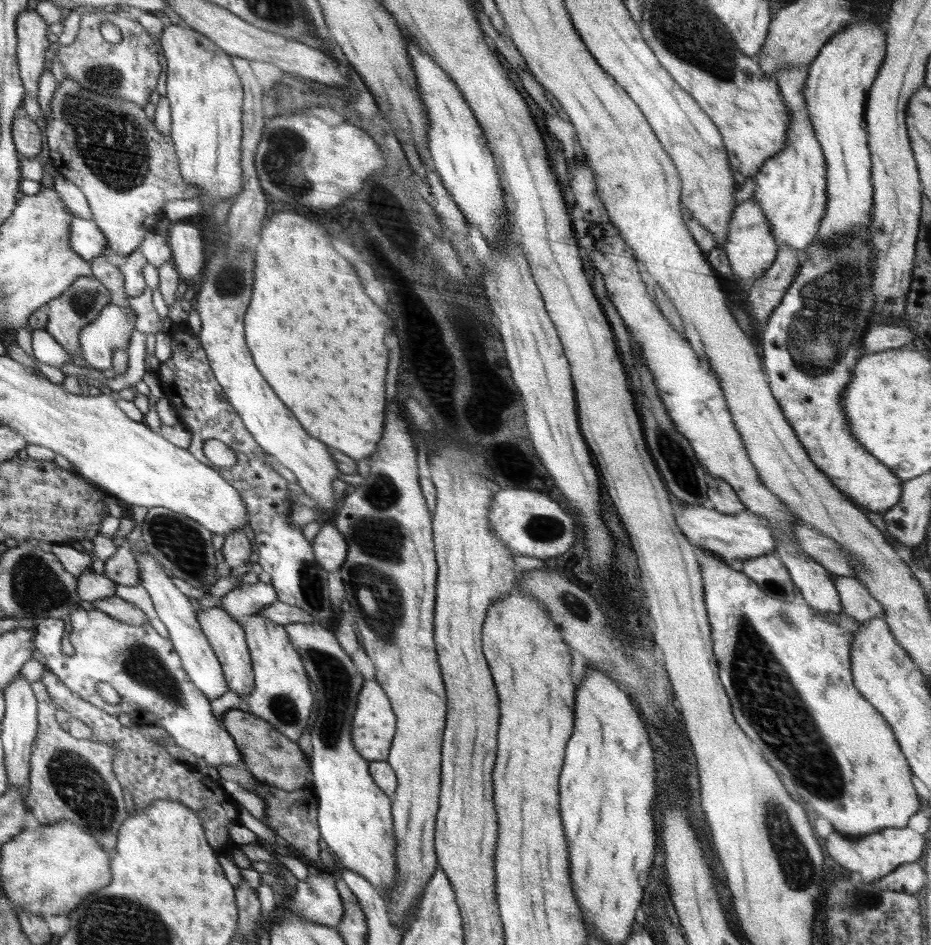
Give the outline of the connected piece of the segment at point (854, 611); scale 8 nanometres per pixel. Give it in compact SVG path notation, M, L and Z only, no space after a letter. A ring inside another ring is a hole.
M838 575L834 586L841 600L841 611L859 624L885 615L883 604L868 594L860 580Z

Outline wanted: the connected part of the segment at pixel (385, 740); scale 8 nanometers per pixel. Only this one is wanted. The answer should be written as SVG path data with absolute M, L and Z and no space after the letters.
M369 680L363 683L359 692L359 702L353 724L351 736L355 748L366 760L386 761L390 758L390 750L395 738L395 731L398 727L398 717L392 712L391 701L384 694L382 686L376 680Z

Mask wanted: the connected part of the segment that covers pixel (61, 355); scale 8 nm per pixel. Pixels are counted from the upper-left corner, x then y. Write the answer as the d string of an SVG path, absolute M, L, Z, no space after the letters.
M46 328L33 330L32 352L40 362L55 366L57 369L73 362L72 356L56 342Z

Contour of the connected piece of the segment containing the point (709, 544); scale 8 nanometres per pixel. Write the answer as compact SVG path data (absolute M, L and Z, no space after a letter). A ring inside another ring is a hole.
M687 504L682 505L679 512L674 511L674 515L676 526L690 544L713 552L726 563L775 553L775 536L764 514L752 514L750 511L739 512L735 515L722 514L714 508Z

